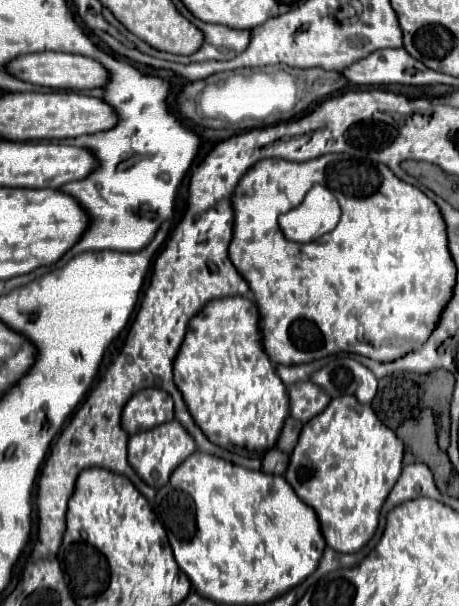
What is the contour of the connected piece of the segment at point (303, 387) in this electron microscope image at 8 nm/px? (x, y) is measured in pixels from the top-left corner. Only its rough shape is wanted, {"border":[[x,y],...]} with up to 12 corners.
{"border":[[310,380],[290,386],[290,416],[312,420],[330,396]]}

